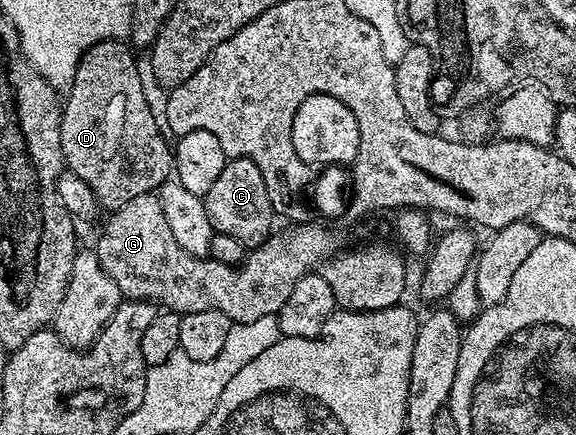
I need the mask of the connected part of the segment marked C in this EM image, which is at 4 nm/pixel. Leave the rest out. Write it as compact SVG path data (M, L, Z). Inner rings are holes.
M248 158L227 159L224 170L220 170L220 178L216 178L212 190L208 190L204 199L214 231L236 238L247 249L257 248L272 235L273 228L270 227L276 223L276 217L268 202L264 178L260 178L260 166L256 166L256 162Z

